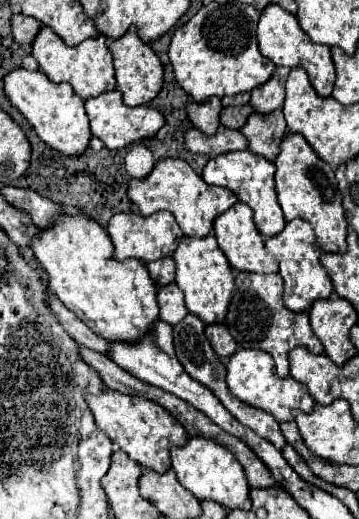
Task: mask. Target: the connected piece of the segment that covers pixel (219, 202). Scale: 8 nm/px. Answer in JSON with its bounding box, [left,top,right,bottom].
[127,158,237,238]

